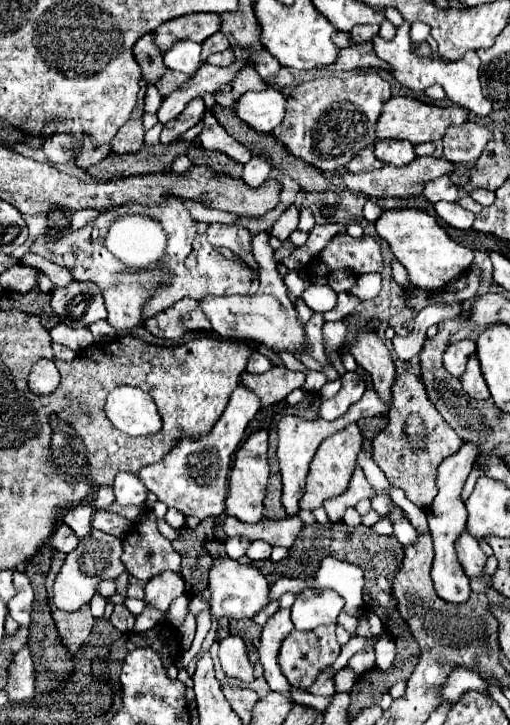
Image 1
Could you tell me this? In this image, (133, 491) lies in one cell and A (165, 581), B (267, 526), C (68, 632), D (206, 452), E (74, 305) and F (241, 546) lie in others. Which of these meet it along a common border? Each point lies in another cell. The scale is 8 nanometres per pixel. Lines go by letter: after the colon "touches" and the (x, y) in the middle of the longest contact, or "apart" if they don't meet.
A: apart
B: apart
C: apart
D: touches (141, 481)
E: apart
F: apart

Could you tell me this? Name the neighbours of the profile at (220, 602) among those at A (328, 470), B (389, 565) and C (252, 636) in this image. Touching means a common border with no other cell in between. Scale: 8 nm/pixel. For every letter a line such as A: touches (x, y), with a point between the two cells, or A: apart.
A: apart
B: touches (261, 573)
C: touches (240, 618)

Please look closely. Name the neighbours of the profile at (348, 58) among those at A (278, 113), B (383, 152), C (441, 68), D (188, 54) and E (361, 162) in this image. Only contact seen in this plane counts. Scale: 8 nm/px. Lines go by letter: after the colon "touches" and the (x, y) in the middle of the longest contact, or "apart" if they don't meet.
A: apart
B: apart
C: touches (378, 56)
D: apart
E: apart

